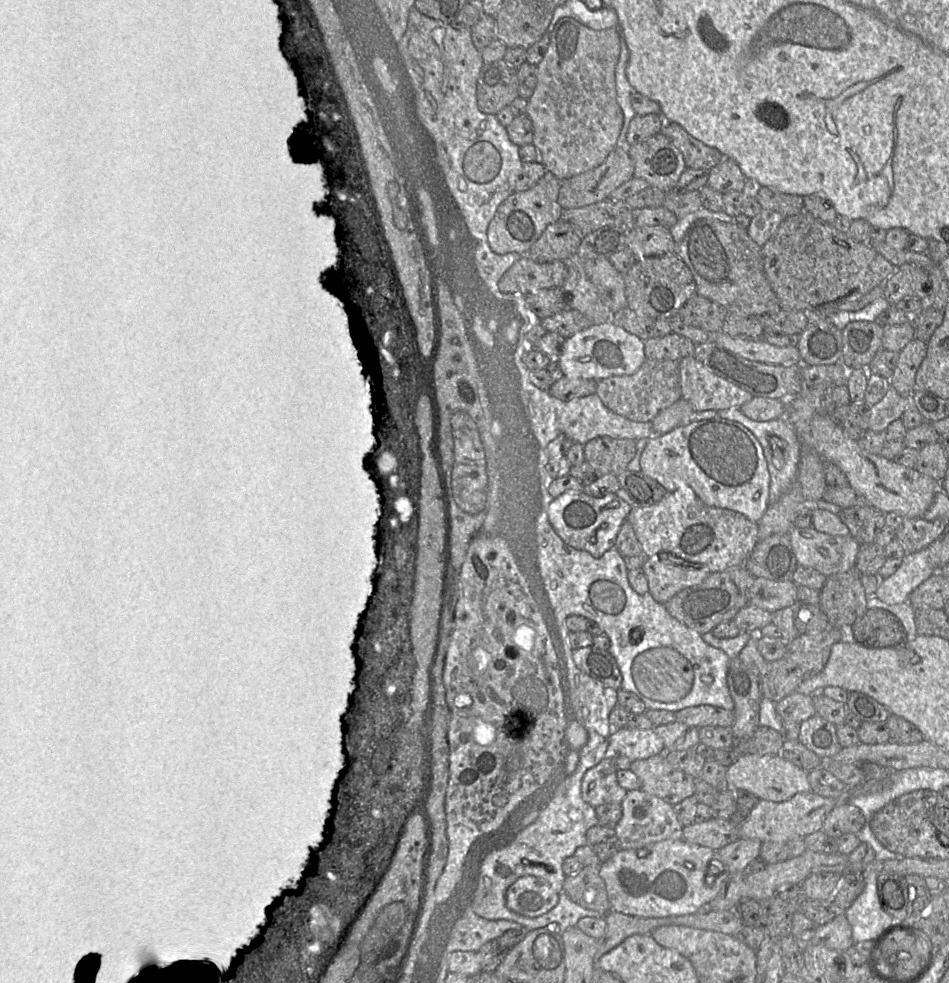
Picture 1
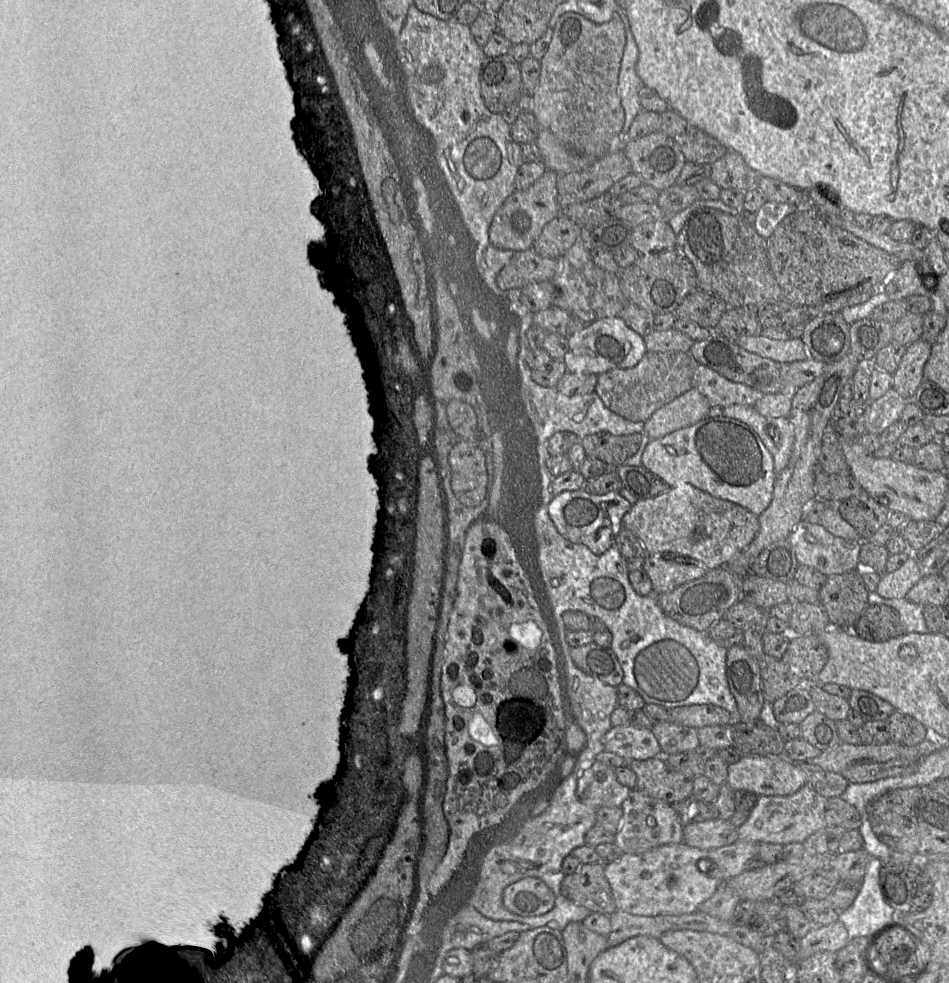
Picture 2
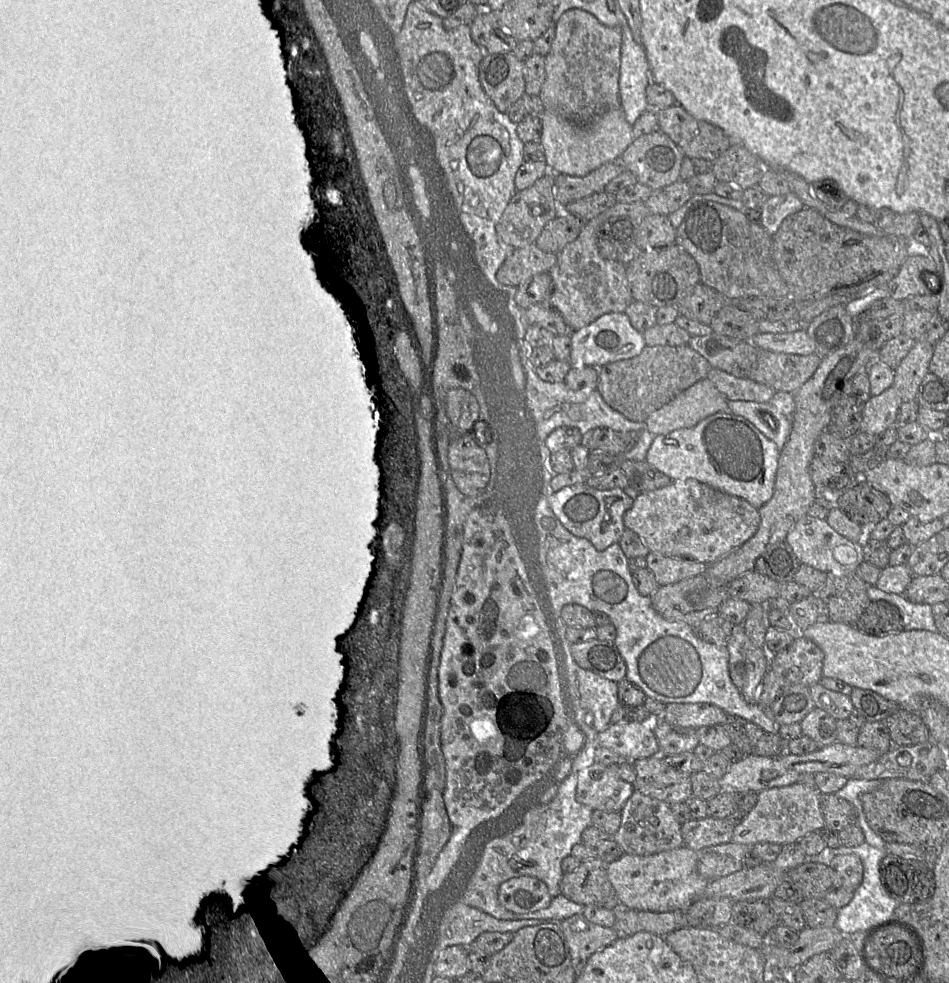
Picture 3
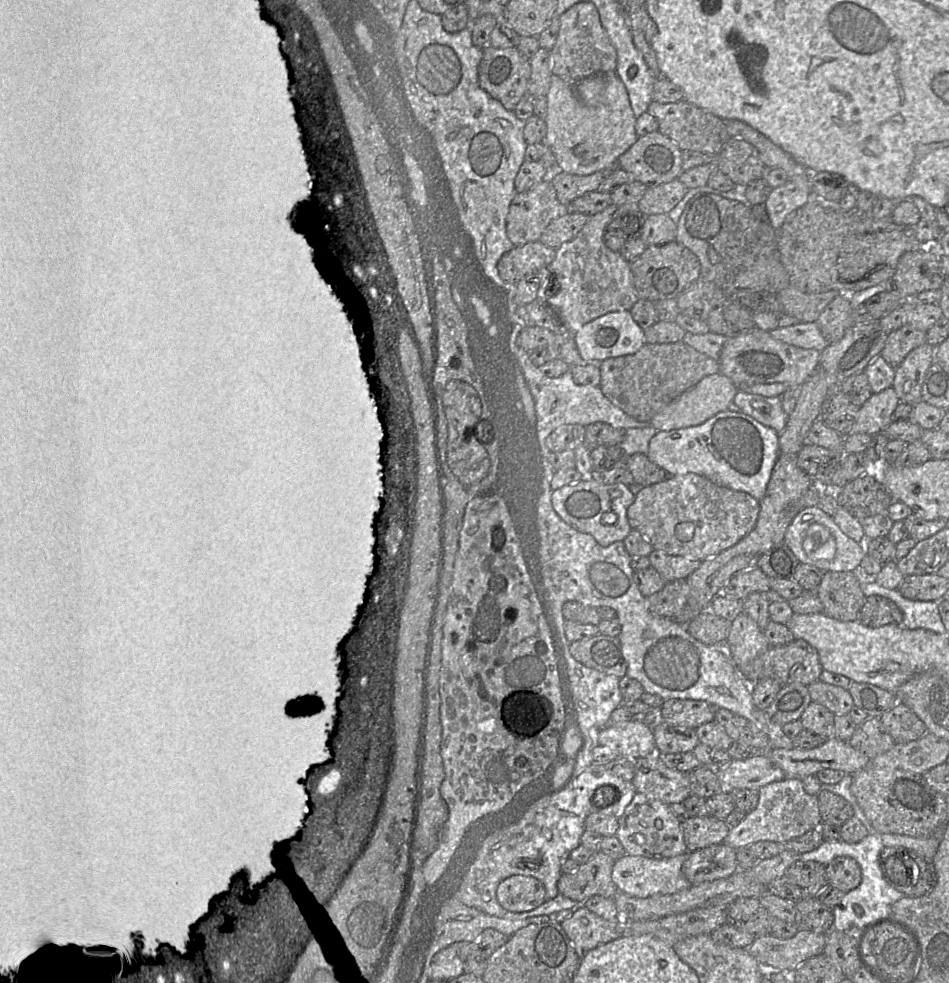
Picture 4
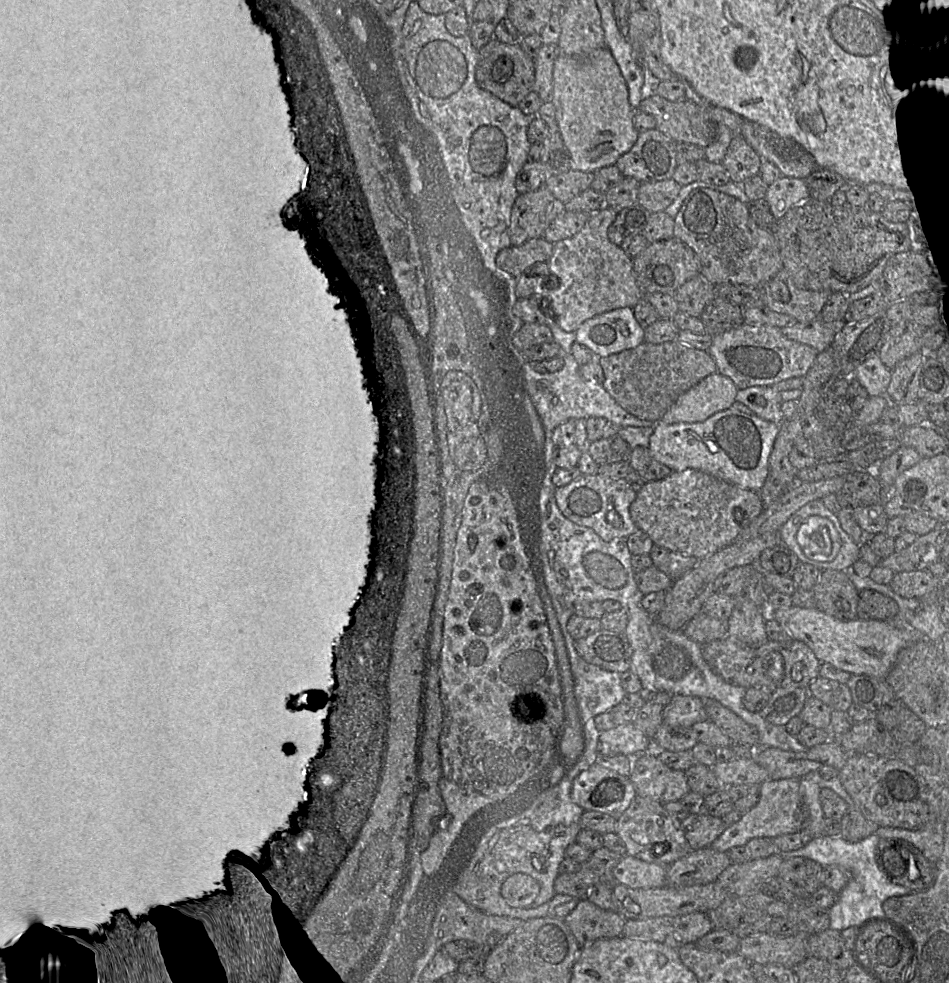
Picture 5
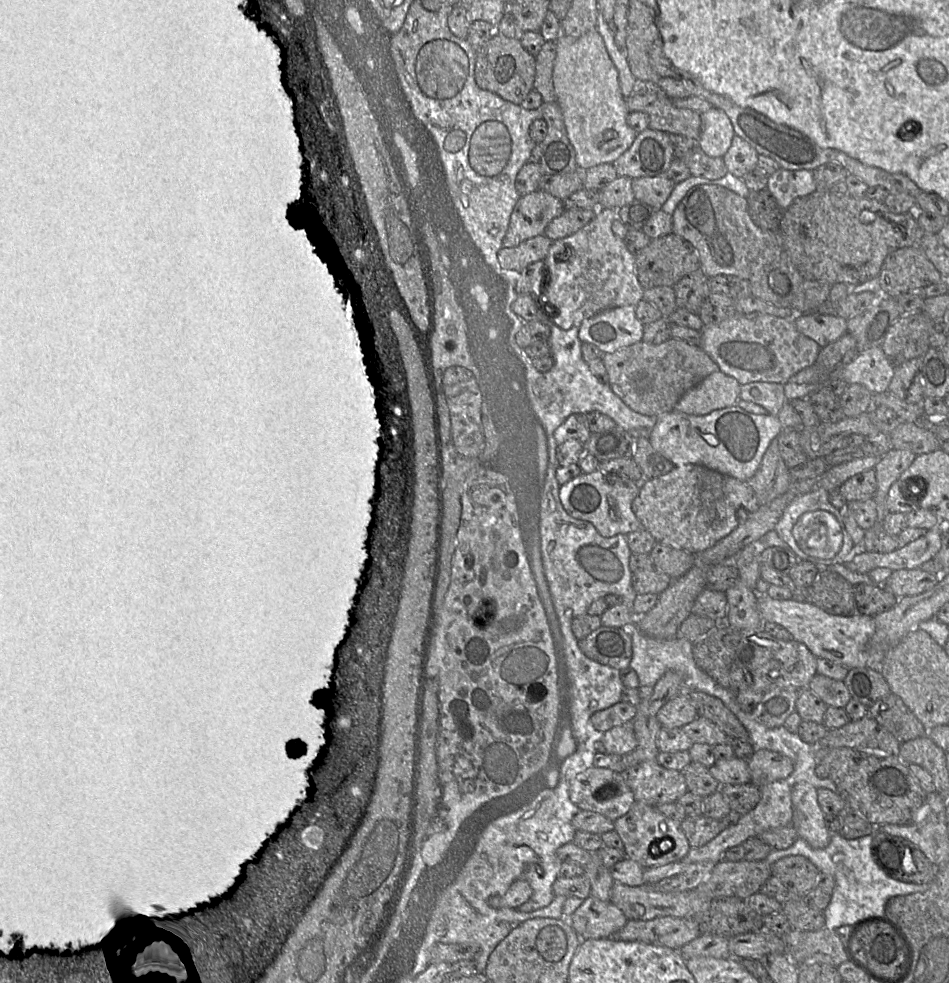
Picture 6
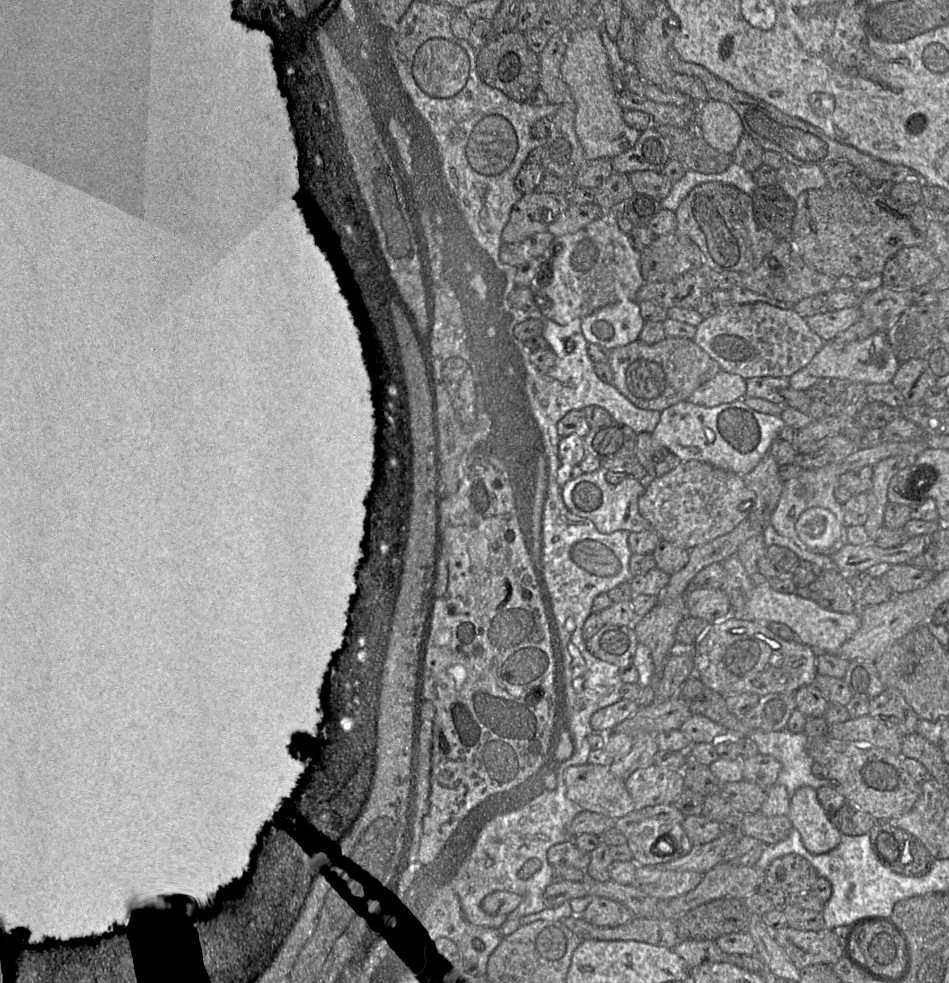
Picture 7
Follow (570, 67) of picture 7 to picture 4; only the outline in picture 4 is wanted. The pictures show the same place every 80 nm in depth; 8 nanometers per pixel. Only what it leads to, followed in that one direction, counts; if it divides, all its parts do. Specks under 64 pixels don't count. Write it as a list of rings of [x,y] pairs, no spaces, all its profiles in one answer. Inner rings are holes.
[[[616,72],[596,73],[575,85],[552,75],[546,101],[544,145],[553,152],[559,171],[589,175],[612,169],[617,166],[619,157],[638,139],[635,131],[637,118]]]

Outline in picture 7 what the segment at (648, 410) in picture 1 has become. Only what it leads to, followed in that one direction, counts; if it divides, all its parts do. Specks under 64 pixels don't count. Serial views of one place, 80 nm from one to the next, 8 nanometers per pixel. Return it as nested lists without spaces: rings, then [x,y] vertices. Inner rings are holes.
[[[666,337],[658,343],[646,344],[636,340],[611,350],[608,364],[613,372],[613,384],[636,407],[662,412],[687,400],[698,388],[714,378],[721,370],[693,340]]]

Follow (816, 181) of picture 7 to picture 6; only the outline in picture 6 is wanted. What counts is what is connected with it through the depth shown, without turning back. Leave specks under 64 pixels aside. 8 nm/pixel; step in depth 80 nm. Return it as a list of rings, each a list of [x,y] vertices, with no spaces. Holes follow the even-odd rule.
[[[779,169],[769,176],[767,188],[784,211],[800,197],[817,191],[812,171]]]

